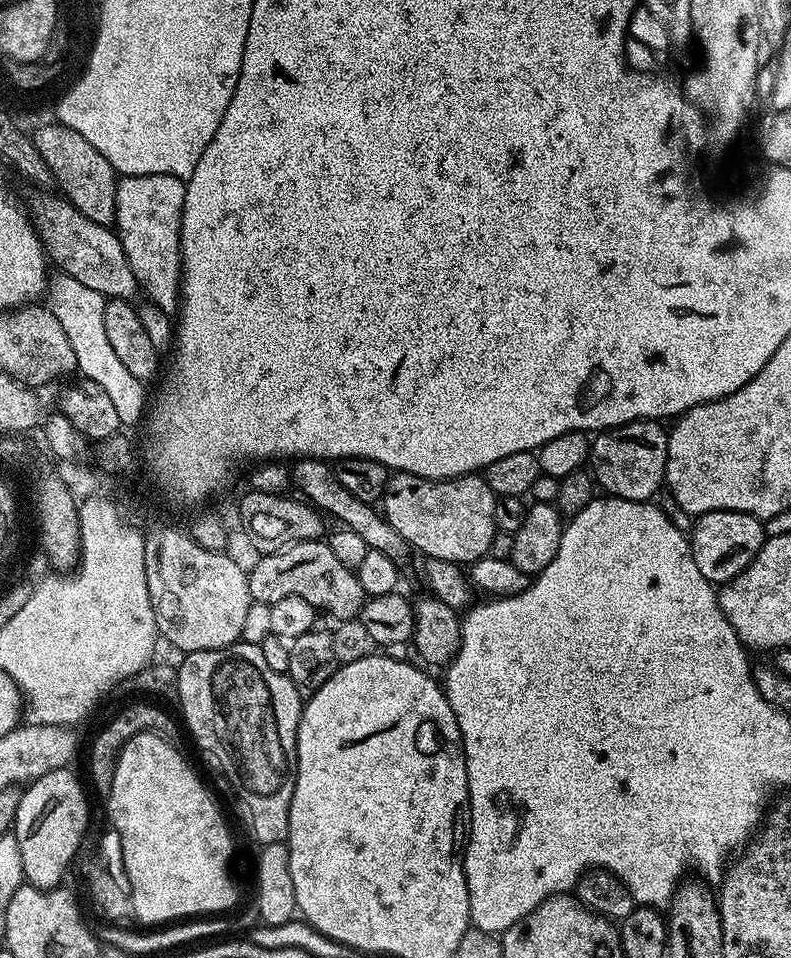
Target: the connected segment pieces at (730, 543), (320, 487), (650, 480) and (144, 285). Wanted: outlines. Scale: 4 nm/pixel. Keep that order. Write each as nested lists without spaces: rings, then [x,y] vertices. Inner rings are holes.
[[[705,512],[695,517],[696,524],[690,528],[690,543],[694,562],[698,562],[698,570],[713,586],[723,586],[732,580],[746,566],[750,566],[753,558],[760,553],[766,539],[765,525],[757,516],[745,512]]]
[[[301,457],[297,459],[290,468],[290,480],[302,492],[300,493],[312,506],[321,513],[336,518],[343,527],[353,530],[354,533],[361,535],[365,539],[371,551],[386,553],[387,556],[399,556],[398,554],[408,554],[409,546],[401,535],[381,513],[370,504],[355,498],[354,494],[346,490],[337,480],[335,469],[327,462],[316,457]]]
[[[632,420],[628,424],[621,424],[619,428],[601,431],[590,444],[590,472],[595,483],[605,488],[609,497],[617,500],[653,499],[659,488],[665,483],[664,471],[668,461],[668,432],[660,429],[661,425],[654,420]]]
[[[150,174],[149,176],[125,176],[116,185],[116,219],[115,231],[122,242],[122,250],[126,250],[126,262],[130,262],[130,270],[134,270],[134,278],[147,299],[162,311],[172,314],[182,304],[182,261],[180,258],[180,227],[182,226],[182,210],[186,190],[185,181],[177,176],[166,174]]]

